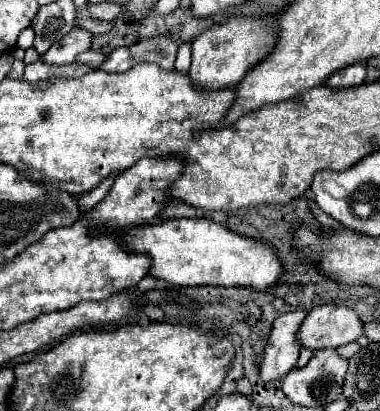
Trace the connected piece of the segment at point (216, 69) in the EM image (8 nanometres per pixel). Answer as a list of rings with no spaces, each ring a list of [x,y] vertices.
[[[238,16],[202,32],[192,42],[192,66],[188,72],[196,90],[204,94],[204,90],[208,92],[208,90],[234,88],[244,78],[250,66],[254,66],[256,62],[260,62],[272,52],[276,30],[278,30],[276,16],[270,16],[270,18],[268,16],[266,18]]]

